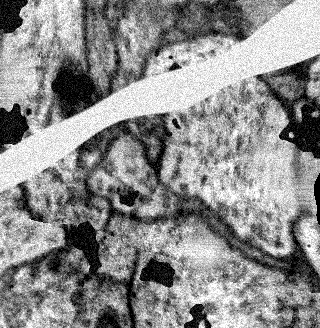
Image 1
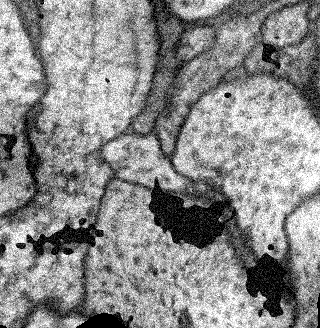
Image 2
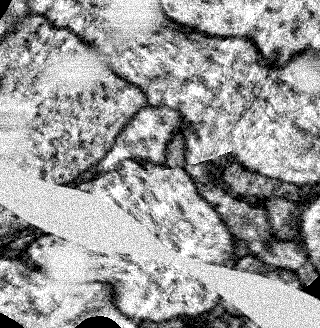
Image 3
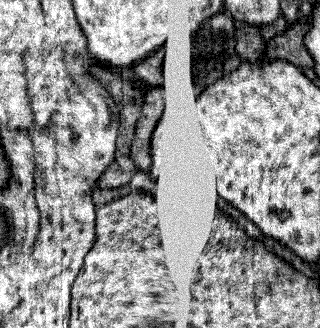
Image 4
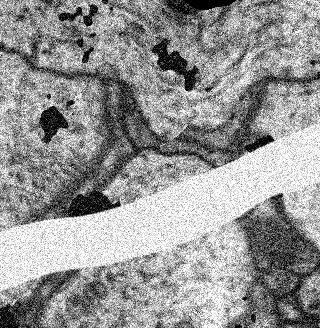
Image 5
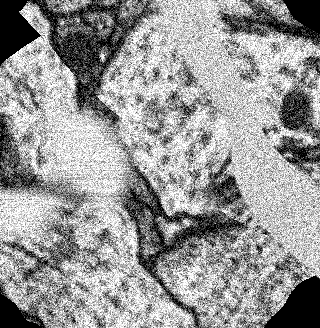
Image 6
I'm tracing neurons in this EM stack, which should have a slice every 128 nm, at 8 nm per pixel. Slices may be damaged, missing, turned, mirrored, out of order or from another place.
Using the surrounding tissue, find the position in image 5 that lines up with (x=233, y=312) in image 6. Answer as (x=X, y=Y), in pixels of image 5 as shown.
(x=0, y=85)

